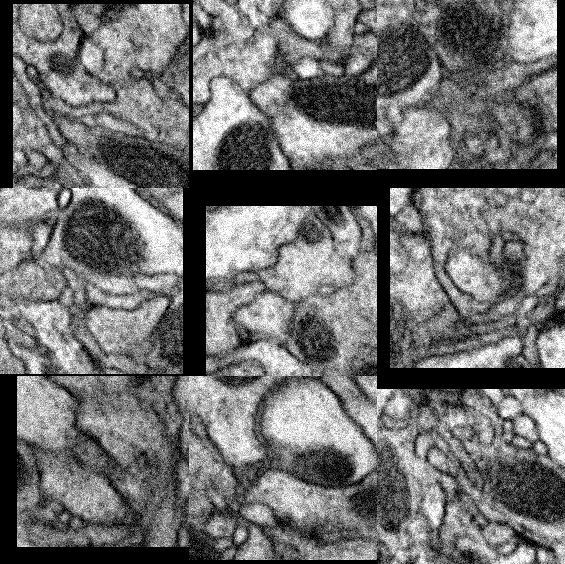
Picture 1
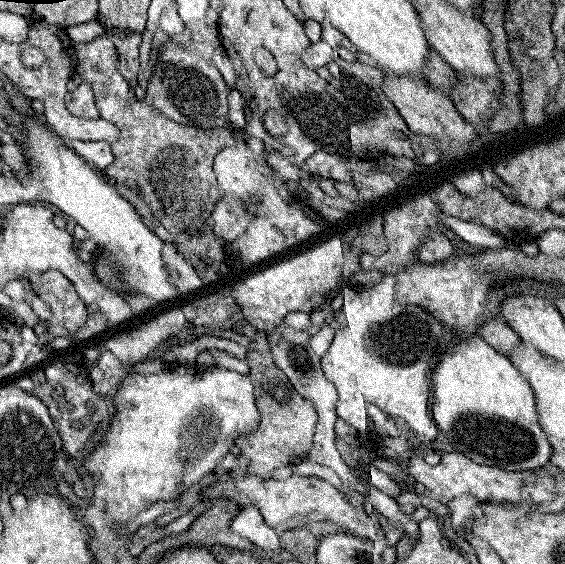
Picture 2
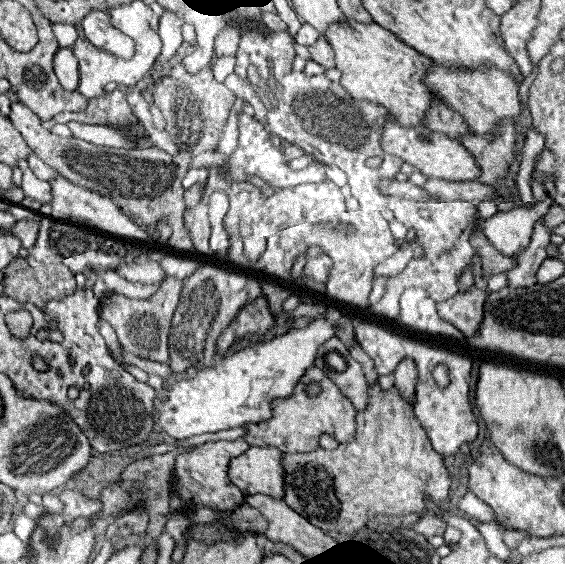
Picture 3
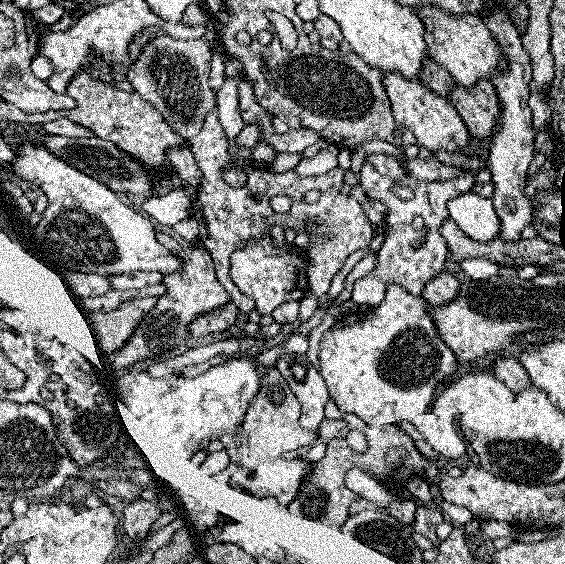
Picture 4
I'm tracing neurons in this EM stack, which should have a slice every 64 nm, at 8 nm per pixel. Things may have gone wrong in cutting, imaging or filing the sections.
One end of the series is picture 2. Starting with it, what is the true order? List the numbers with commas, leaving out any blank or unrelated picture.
2, 4, 1, 3

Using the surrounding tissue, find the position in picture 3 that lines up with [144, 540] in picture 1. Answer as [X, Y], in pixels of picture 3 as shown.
[485, 195]

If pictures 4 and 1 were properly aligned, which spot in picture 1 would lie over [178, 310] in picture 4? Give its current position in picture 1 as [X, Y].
[398, 307]

